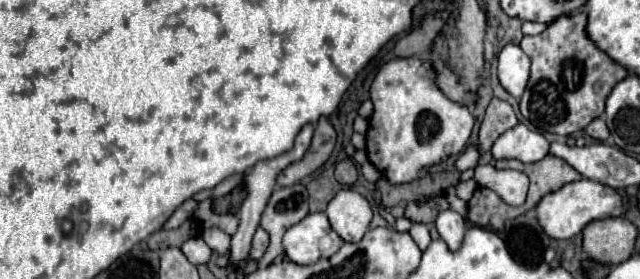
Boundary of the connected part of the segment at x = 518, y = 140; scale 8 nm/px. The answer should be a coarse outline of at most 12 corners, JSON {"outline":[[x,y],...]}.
{"outline":[[519,123],[495,141],[495,160],[533,163],[551,143]]}

